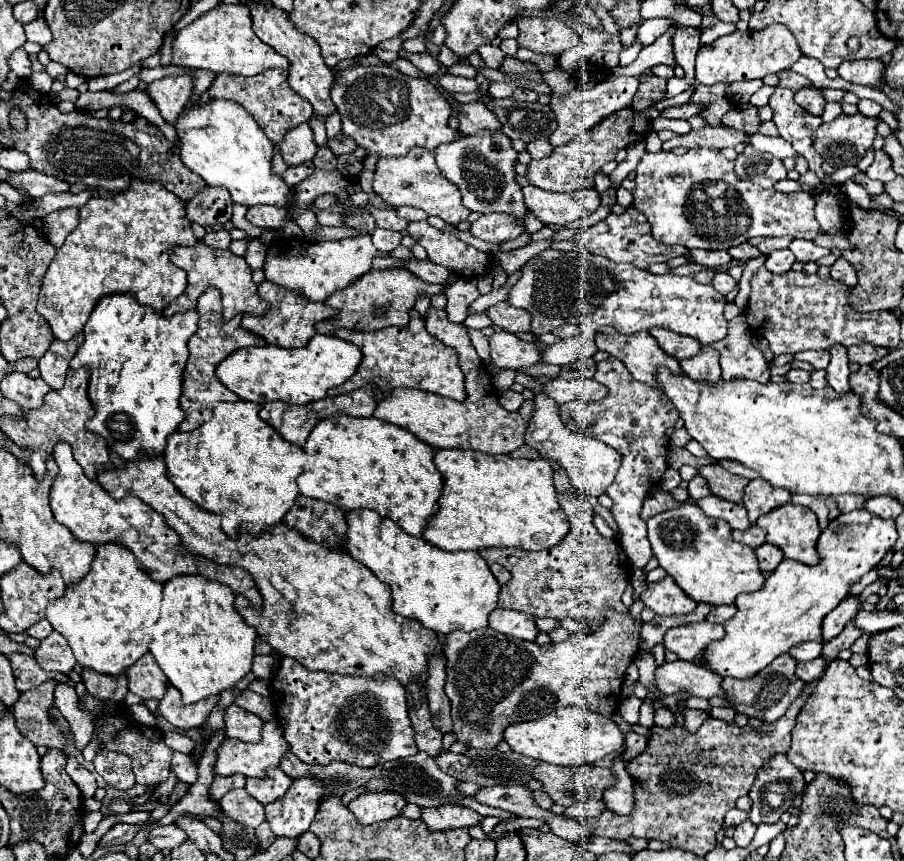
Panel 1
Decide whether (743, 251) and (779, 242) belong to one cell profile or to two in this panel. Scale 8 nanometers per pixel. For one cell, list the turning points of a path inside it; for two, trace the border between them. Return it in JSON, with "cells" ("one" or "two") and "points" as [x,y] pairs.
{"cells":"two","points":[[748,242],[750,243],[750,245],[757,247],[761,251],[761,253]]}

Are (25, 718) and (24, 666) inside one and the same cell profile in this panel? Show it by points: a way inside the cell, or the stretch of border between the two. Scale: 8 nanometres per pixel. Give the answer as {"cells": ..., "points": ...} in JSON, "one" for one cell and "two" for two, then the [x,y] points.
{"cells":"two","points":[[20,692],[24,692],[28,689],[37,687],[38,685],[42,685],[42,683],[45,683],[50,679],[55,679],[55,681],[57,681]]}

